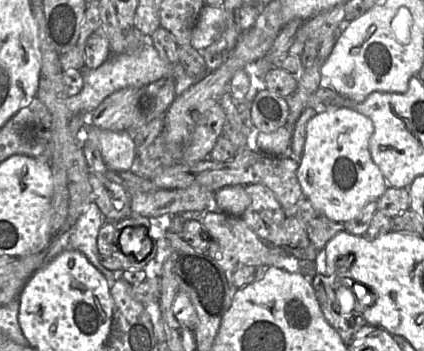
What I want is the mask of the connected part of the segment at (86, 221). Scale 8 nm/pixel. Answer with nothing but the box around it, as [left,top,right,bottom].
[40,201,122,287]

